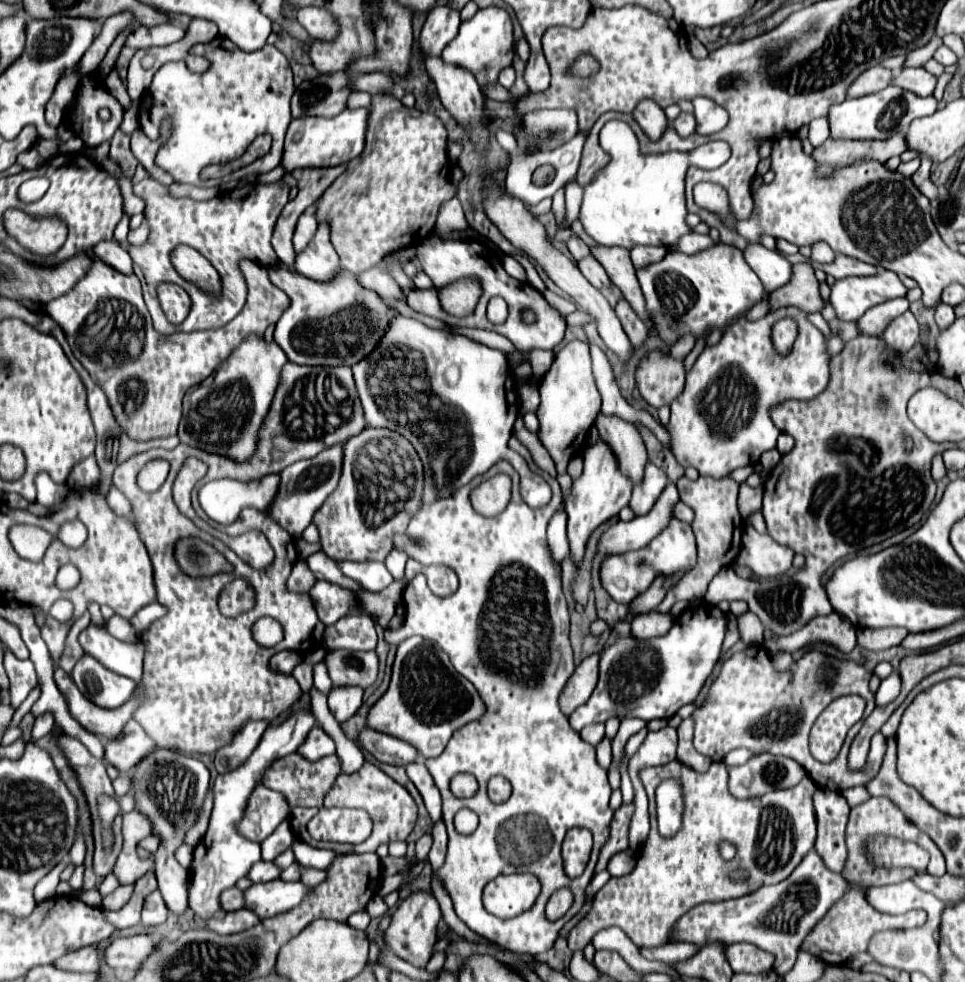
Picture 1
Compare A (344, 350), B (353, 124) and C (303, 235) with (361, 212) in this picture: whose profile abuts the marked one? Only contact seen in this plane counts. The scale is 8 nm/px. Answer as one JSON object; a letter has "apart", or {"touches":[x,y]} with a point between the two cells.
{"A":{"touches":[349,270]},"B":{"touches":[364,139]},"C":{"touches":[316,212]}}

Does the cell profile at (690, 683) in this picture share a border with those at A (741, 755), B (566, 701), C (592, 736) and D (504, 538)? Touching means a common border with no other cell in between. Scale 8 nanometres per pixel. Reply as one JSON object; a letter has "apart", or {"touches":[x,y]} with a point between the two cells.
{"A":"apart","B":{"touches":[592,691]},"C":{"touches":[592,724]},"D":{"touches":[571,726]}}

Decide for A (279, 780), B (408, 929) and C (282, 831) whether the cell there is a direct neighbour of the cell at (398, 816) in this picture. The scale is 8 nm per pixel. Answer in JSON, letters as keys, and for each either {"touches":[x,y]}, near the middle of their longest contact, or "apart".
{"A":{"touches":[329,788]},"B":"apart","C":{"touches":[291,828]}}

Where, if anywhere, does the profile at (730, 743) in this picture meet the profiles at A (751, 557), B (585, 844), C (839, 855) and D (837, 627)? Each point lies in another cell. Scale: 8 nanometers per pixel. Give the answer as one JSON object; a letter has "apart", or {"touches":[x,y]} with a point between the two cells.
{"A":"apart","B":"apart","C":{"touches":[828,789]},"D":{"touches":[766,649]}}

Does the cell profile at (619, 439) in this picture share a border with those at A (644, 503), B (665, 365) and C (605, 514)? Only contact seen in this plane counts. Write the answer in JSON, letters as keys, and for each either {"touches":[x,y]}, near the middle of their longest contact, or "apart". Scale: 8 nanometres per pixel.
{"A":{"touches":[641,476]},"B":"apart","C":{"touches":[616,462]}}

